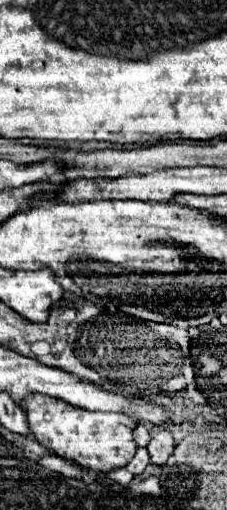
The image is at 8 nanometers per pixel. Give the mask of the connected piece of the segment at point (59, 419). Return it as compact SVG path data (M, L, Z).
M29 395L21 407L27 413L33 437L51 453L73 461L81 469L105 475L117 467L125 467L137 451L133 441L137 421L125 413L89 413L47 395Z

